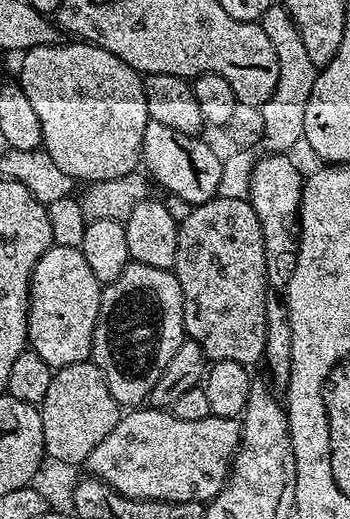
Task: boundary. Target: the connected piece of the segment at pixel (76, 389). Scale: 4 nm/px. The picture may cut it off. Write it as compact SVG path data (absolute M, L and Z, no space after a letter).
M92 363L65 364L55 369L50 394L46 394L42 405L46 452L51 459L83 465L94 446L114 431L121 418L122 406L110 390L105 369Z

